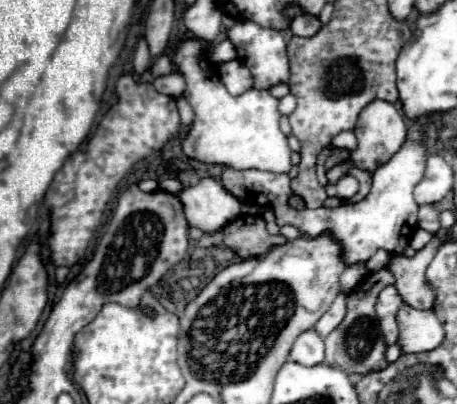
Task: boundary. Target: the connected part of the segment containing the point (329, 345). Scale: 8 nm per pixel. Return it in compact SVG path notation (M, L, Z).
M383 268L377 272L371 272L359 286L359 292L351 292L347 298L347 316L341 322L341 326L337 326L337 330L333 330L327 338L325 338L325 362L331 366L337 366L341 370L345 370L347 374L359 372L359 374L367 374L367 372L375 372L375 370L383 370L389 362L385 358L387 352L387 342L385 336L381 332L379 320L375 316L375 302L379 292L389 286L395 284L393 274Z

